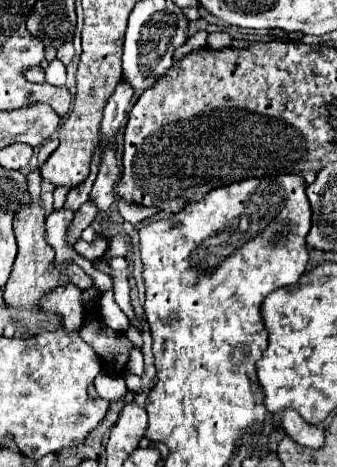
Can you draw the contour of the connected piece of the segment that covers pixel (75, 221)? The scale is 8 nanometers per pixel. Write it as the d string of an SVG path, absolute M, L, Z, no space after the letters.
M86 202L86 204L74 214L74 218L72 218L70 226L68 226L68 242L70 242L70 244L78 242L82 230L84 230L86 226L90 226L94 218L96 218L96 208L94 208L94 204Z

